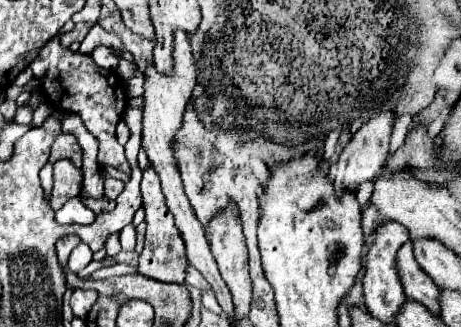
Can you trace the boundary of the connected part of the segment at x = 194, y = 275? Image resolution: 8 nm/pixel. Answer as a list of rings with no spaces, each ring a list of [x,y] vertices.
[[[188,265],[188,269],[186,269],[186,279],[184,279],[188,285],[194,285],[194,287],[198,287],[200,291],[210,291],[210,285],[206,283],[206,279],[202,279],[202,275],[200,275],[200,271],[196,271],[192,265]]]

